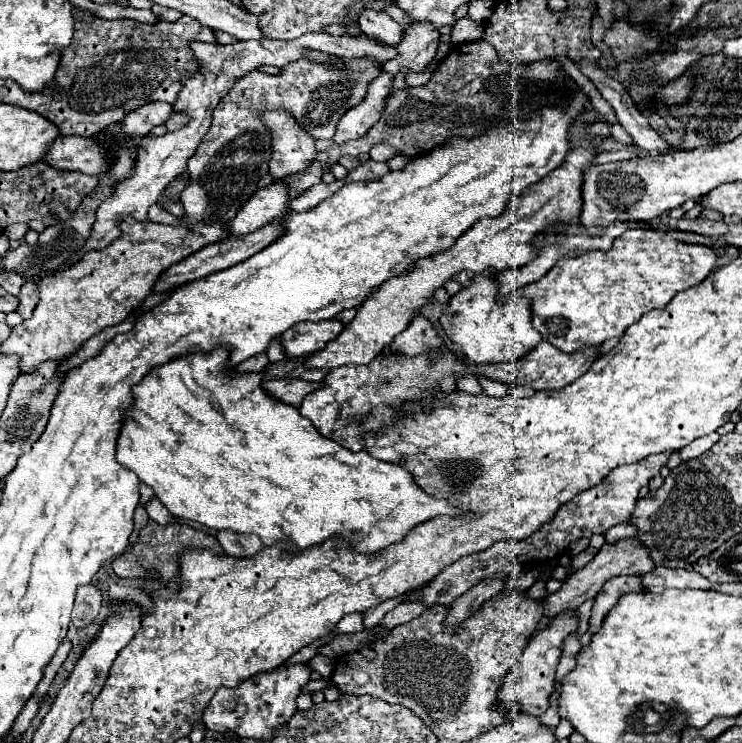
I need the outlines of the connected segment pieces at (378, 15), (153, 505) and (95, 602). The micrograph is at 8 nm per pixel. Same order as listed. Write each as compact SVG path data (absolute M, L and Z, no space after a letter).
M365 9L359 15L359 29L365 35L373 35L387 45L399 45L403 39L403 27L393 21L385 11Z
M151 497L151 499L145 503L145 511L147 511L147 515L149 515L149 517L153 517L153 521L161 519L161 525L175 521L175 519L167 513L167 509L163 507L163 503L161 503L157 497Z
M83 585L77 589L75 607L71 613L71 621L75 627L87 627L101 609L101 591L95 585Z

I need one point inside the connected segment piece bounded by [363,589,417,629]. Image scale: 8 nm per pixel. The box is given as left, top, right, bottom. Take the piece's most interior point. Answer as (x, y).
(371, 617)

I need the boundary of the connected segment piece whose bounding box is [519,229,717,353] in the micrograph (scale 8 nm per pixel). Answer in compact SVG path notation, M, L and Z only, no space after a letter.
M629 229L613 241L609 251L587 251L579 253L577 257L575 253L569 253L561 257L545 277L523 287L519 295L531 301L531 323L543 335L543 341L565 353L573 353L583 347L601 345L605 339L623 335L625 329L637 323L641 315L651 309L665 307L675 297L675 293L701 283L711 273L715 261L717 255L711 247L679 243L671 237L669 231Z

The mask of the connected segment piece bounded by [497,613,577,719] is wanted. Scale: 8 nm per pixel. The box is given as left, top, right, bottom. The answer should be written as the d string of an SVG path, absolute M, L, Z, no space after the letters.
M575 613L565 615L565 617L557 617L557 621L553 621L547 629L533 635L533 639L525 647L519 663L505 675L501 693L497 693L501 705L507 711L507 717L515 719L521 713L537 717L549 709L551 693L555 691L555 669L557 669L557 663L559 663L561 653L563 653L563 639L573 631L577 631Z

